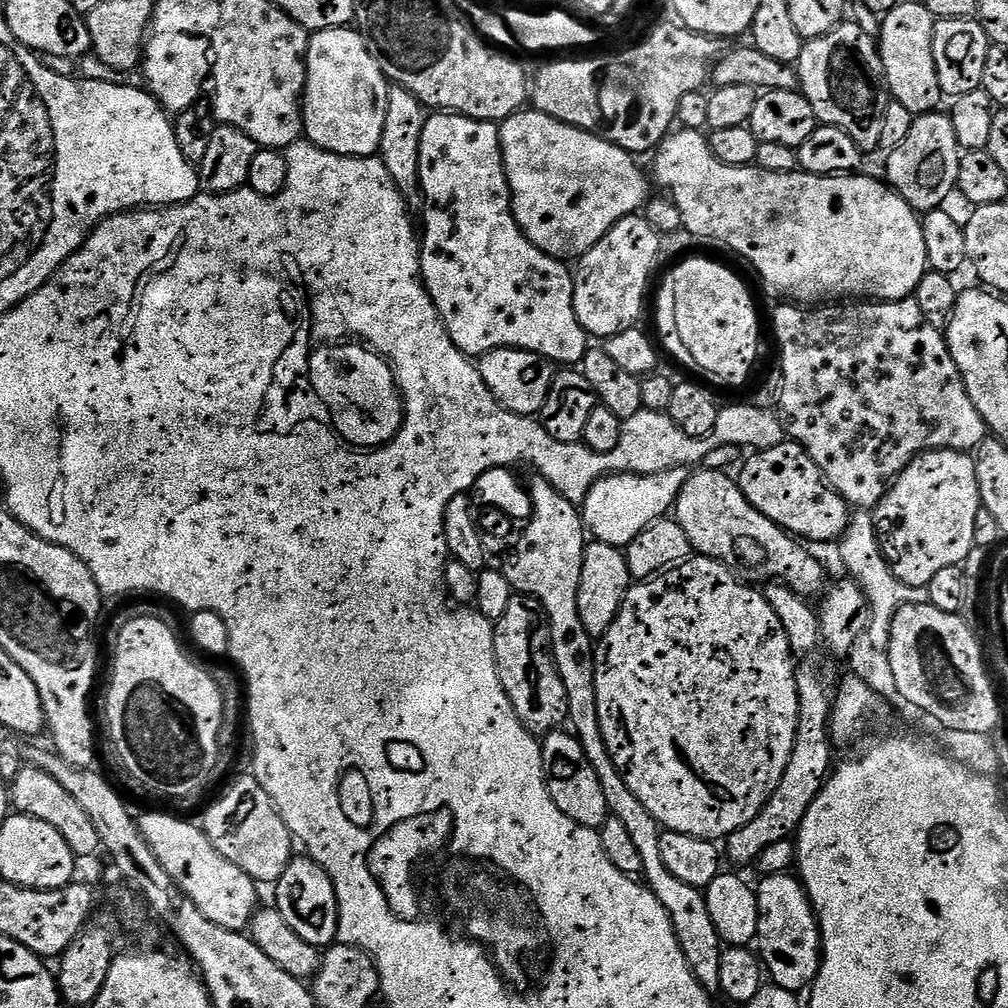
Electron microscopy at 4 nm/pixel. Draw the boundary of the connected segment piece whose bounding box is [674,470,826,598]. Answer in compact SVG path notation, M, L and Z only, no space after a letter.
M696 470L691 473L691 476L686 481L685 485L682 486L681 492L677 496L674 507L674 519L680 523L682 530L686 530L686 538L690 538L693 549L701 556L709 556L710 559L718 561L720 564L724 564L727 568L731 568L737 576L743 578L748 582L756 582L752 580L760 580L759 582L779 582L787 584L792 591L797 592L799 596L805 598L813 598L812 596L819 597L821 593L825 591L826 583L824 584L824 568L807 552L805 545L801 543L797 537L793 536L792 533L784 531L774 522L770 522L770 518L766 518L766 514L762 514L758 510L754 510L754 506L750 506L750 502L742 494L739 483L735 479L732 480L727 471L707 471L707 470Z

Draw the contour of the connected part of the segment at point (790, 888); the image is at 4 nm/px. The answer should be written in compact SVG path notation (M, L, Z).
M779 872L764 876L754 891L758 902L758 930L754 941L767 979L775 987L800 994L815 980L822 959L820 923L803 884L795 875Z

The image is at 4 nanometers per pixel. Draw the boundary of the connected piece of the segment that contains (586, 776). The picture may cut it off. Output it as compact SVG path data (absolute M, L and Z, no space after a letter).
M557 730L543 737L540 749L544 775L548 778L548 789L554 806L558 806L566 818L574 818L574 822L584 828L599 830L610 813L606 806L606 794L602 794L602 786L598 782L598 774L594 774L594 766L590 766L580 739L571 731Z

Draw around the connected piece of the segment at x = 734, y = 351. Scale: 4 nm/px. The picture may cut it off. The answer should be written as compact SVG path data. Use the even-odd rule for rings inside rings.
M684 260L664 280L656 296L656 328L664 344L688 364L693 360L702 371L728 388L740 388L752 376L756 355L760 352L760 320L748 288L724 264L712 260Z

